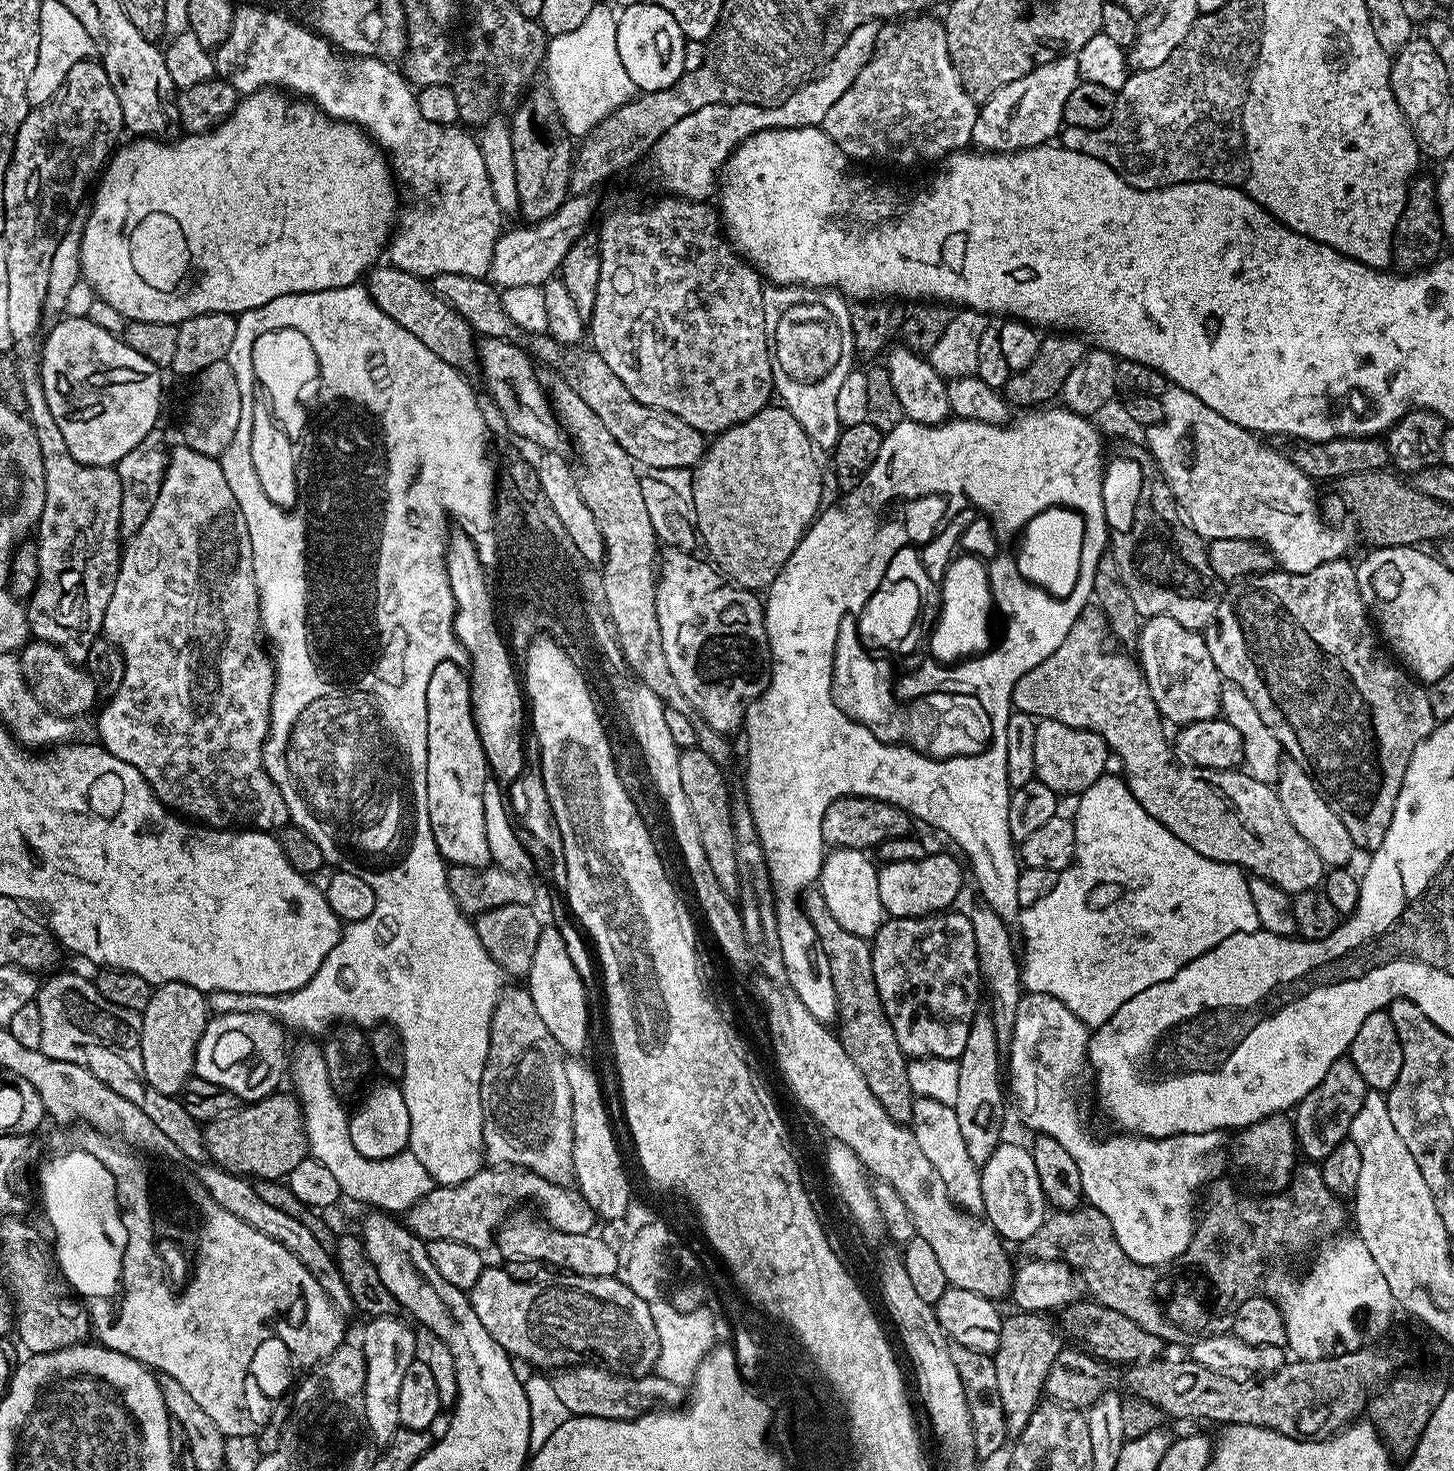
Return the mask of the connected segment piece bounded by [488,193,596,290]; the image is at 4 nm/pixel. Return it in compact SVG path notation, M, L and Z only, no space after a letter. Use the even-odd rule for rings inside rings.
M593 193L571 195L566 203L558 208L540 224L521 224L522 226L503 231L494 246L491 266L488 271L489 281L497 289L510 286L534 285L541 287L555 277L566 254L576 243L578 237L584 235L595 210L596 200Z

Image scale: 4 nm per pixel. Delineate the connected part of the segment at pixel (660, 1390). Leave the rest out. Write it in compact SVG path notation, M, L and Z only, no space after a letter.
M584 1362L579 1366L565 1366L551 1377L551 1381L554 1391L558 1393L558 1399L566 1405L569 1416L634 1420L646 1412L660 1410L665 1406L683 1405L686 1400L685 1389L674 1382L668 1382L666 1378L655 1374L638 1377L620 1376L609 1368L597 1366L592 1362Z

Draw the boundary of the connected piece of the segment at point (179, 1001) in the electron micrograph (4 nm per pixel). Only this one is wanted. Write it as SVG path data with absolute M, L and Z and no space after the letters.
M170 981L169 984L161 984L153 991L150 1002L144 1008L140 1017L142 1030L140 1031L140 1049L142 1050L142 1070L146 1082L154 1086L167 1096L176 1096L183 1093L184 1083L191 1080L196 1070L196 1051L198 1042L206 1030L210 1013L205 993L199 992L194 986L186 986L186 982Z

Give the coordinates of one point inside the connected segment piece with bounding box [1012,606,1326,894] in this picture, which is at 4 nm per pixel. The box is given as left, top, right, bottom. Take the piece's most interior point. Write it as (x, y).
(1228, 816)

